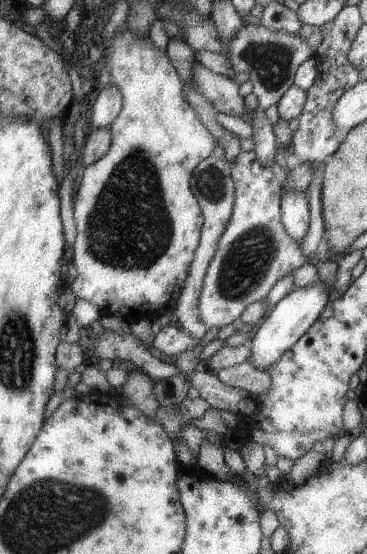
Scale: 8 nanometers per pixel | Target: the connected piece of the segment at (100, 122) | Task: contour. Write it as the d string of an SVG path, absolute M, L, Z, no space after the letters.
M111 82L102 90L92 107L91 124L94 129L109 128L121 114L123 97L120 90Z

